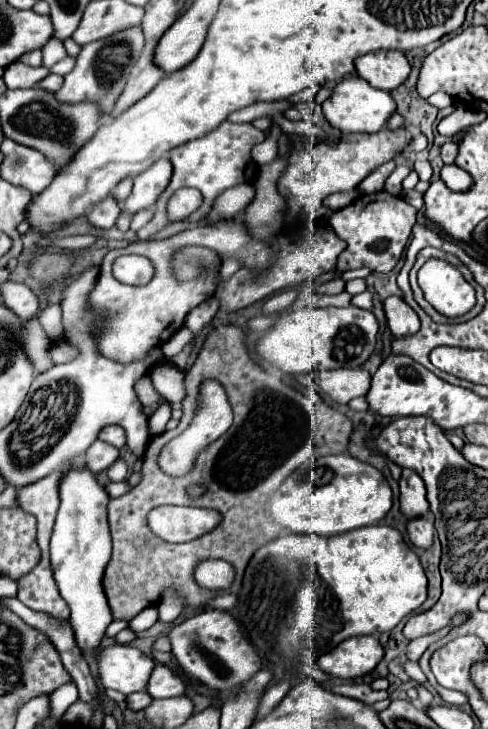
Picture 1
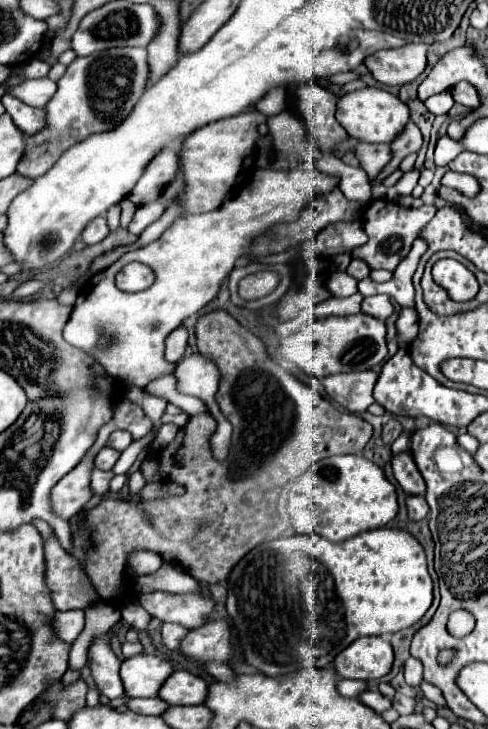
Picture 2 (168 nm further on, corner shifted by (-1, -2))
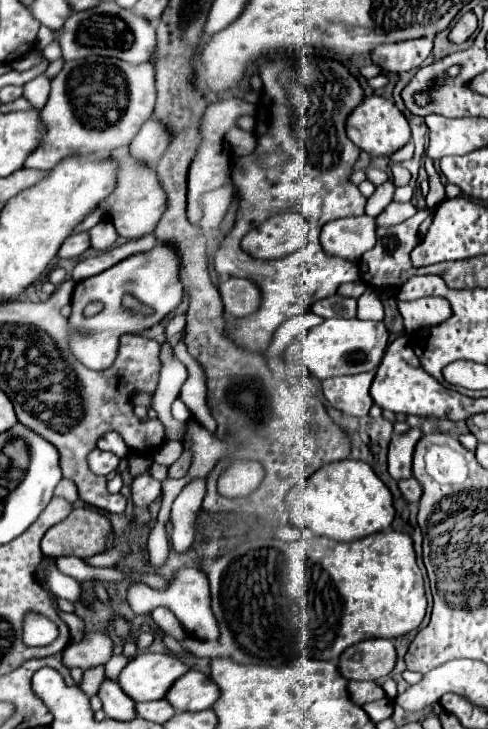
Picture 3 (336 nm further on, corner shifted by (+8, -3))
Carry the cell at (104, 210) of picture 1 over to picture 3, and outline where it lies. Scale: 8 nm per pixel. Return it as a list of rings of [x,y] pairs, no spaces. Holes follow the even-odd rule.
[[[79,232],[79,234],[71,234],[61,250],[59,250],[59,258],[77,258],[81,252],[85,252],[91,246],[89,242],[89,232]]]

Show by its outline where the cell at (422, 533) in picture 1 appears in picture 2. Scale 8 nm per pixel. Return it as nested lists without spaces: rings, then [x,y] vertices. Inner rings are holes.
[[[408,495],[406,505],[408,505],[408,515],[414,521],[420,521],[428,515],[428,505],[426,505],[426,499],[422,495]]]

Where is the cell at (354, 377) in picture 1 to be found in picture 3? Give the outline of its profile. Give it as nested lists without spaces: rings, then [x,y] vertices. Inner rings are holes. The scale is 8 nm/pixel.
[[[361,372],[353,376],[337,376],[323,380],[323,394],[329,404],[351,416],[367,416],[373,400],[369,396],[369,386],[375,372]]]

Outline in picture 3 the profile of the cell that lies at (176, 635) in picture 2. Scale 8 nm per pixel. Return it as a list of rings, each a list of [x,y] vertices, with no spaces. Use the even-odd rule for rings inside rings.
[[[157,608],[151,616],[153,616],[157,628],[159,628],[163,634],[167,634],[167,636],[171,636],[171,638],[175,638],[175,640],[185,640],[185,638],[187,638],[183,626],[179,624],[179,620],[177,620],[169,610]]]

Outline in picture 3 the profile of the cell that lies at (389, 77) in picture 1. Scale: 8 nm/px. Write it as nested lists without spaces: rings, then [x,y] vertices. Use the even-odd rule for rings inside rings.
[[[417,38],[397,44],[381,44],[371,52],[371,62],[381,68],[381,72],[409,72],[421,68],[429,56],[433,42],[429,38]]]

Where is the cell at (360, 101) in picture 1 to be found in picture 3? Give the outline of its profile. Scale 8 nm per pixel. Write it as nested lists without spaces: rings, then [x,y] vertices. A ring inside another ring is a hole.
[[[365,94],[361,104],[349,114],[345,130],[349,140],[353,140],[353,144],[357,144],[371,156],[389,156],[411,140],[411,128],[403,112],[395,106],[393,100],[387,100],[377,94]]]

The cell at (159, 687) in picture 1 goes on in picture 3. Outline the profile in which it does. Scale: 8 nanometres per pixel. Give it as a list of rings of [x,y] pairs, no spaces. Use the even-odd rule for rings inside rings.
[[[189,670],[177,682],[169,688],[169,694],[165,694],[165,700],[175,710],[187,710],[187,712],[199,712],[213,706],[213,702],[219,698],[219,688],[215,682],[197,672]]]

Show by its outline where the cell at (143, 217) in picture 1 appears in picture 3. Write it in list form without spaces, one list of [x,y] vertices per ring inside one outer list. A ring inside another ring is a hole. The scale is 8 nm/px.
[[[121,146],[121,148],[115,148],[111,152],[111,156],[117,160],[119,164],[119,176],[117,176],[117,188],[115,192],[107,198],[107,210],[109,210],[109,220],[113,222],[115,230],[119,236],[125,236],[125,238],[141,238],[145,236],[147,232],[155,230],[163,210],[165,210],[165,192],[157,180],[157,174],[155,170],[147,170],[145,168],[145,174],[133,170],[133,166],[141,166],[139,162],[135,162],[131,156],[129,156],[129,148],[127,146]],[[145,186],[145,198],[141,198],[141,188]]]

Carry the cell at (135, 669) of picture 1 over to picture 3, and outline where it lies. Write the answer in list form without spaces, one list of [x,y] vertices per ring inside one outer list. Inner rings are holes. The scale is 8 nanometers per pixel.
[[[137,654],[119,674],[117,682],[135,702],[161,700],[169,686],[189,668],[173,654]]]

